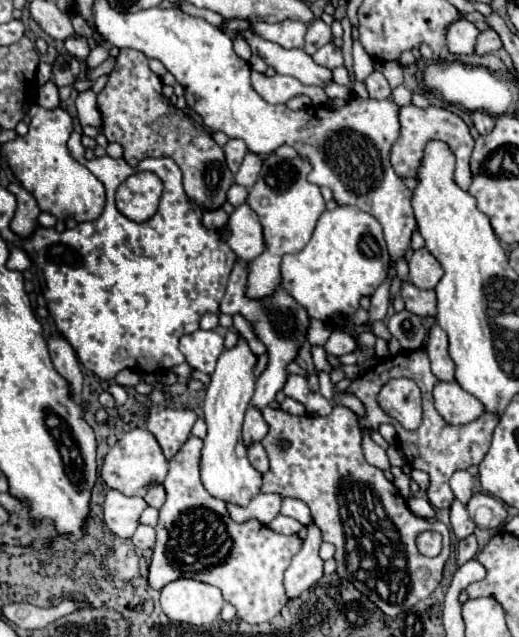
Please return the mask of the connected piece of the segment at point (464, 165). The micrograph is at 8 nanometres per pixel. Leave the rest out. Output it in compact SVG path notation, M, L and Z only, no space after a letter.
M404 106L400 110L400 124L402 124L402 130L400 130L400 140L396 140L396 144L392 146L392 168L398 176L416 176L416 168L420 164L420 156L422 156L422 148L428 140L432 138L440 138L444 142L448 142L448 146L452 148L454 156L456 156L456 184L464 190L468 190L468 186L472 184L472 172L470 172L470 166L468 166L468 160L470 160L470 154L472 154L472 148L474 148L474 138L470 136L468 132L468 126L464 124L462 118L458 118L454 112L450 110L444 110L444 108L436 108L436 106L430 106L426 110L422 108L416 108L416 106Z

